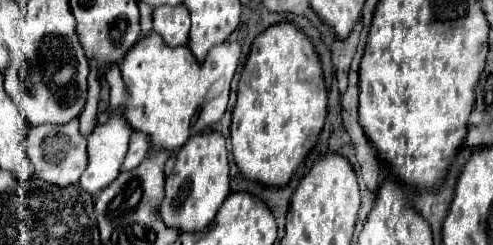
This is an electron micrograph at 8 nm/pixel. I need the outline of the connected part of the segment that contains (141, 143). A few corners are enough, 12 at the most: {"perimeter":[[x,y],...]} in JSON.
{"perimeter":[[132,134],[122,170],[134,170],[148,154],[146,134]]}

